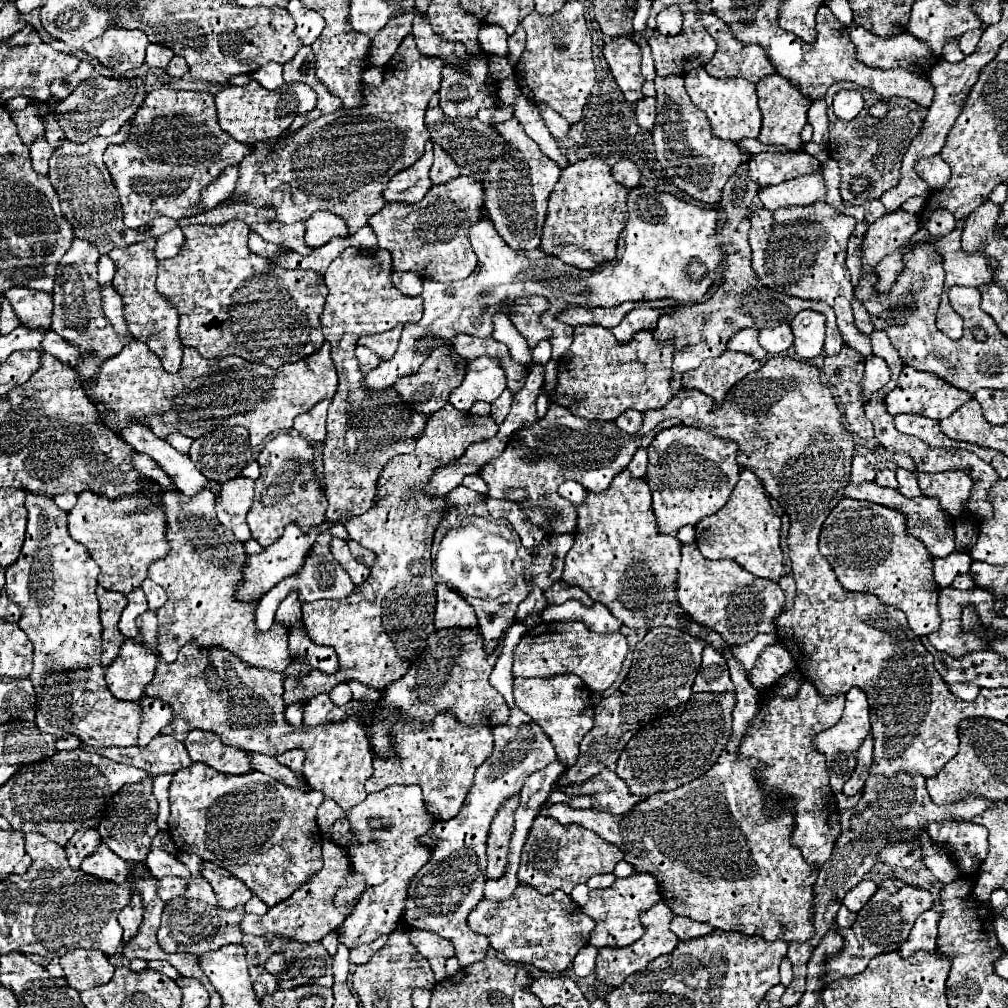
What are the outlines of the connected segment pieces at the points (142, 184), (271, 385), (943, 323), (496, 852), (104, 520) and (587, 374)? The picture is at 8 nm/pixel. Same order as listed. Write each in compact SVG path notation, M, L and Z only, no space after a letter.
M154 89L130 119L130 133L122 145L108 145L104 163L120 193L128 229L148 225L156 215L180 219L222 169L238 165L252 147L234 141L216 121L210 93Z
M134 339L118 357L106 361L90 385L82 385L92 399L102 399L108 407L104 425L116 431L116 425L126 421L142 421L150 425L154 435L164 439L168 433L180 431L186 437L198 439L216 427L242 425L250 433L250 443L256 447L268 435L282 429L292 429L294 417L308 413L318 401L332 399L338 387L336 367L330 359L330 343L310 357L284 365L274 371L266 365L248 363L240 357L204 359L196 349L184 347L182 369L170 375L148 345Z
M942 301L942 303L940 303L936 327L938 327L942 333L946 333L950 339L958 339L958 337L962 337L962 333L964 333L964 321L962 321L962 317L950 307L948 301Z
M512 795L508 797L492 825L490 825L490 831L488 831L488 867L486 867L486 877L488 879L498 879L502 877L502 873L506 871L506 861L508 861L508 849L510 849L510 833L512 833L512 827L514 827L514 811L518 807L518 801L520 801L520 795Z
M92 493L78 495L78 503L68 513L68 531L98 563L100 587L126 595L142 585L152 561L166 557L170 547L166 547L166 521L158 501L158 493L140 493L138 497L122 497L118 501Z
M580 325L572 347L558 361L558 383L554 393L576 395L578 403L568 411L582 419L616 421L626 409L648 411L662 409L672 399L672 341L658 343L652 333L638 333L630 343L618 345L610 329L598 325Z

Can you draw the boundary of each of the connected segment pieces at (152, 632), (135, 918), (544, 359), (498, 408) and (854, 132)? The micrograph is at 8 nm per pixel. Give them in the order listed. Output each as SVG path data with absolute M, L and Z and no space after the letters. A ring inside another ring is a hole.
M146 611L140 619L138 619L142 637L144 637L144 645L150 647L156 653L156 613L154 611Z
M132 891L128 905L118 915L118 923L124 929L124 943L128 943L134 937L134 933L138 931L138 925L142 921L142 913L144 913L142 897L140 897L138 891Z
M540 341L540 345L534 347L532 355L534 355L534 363L546 365L550 361L550 343L548 341Z
M504 389L502 395L492 403L492 413L490 413L490 417L492 417L498 425L506 419L506 415L508 415L508 411L510 411L510 405L512 405L512 397L514 397L514 393L512 393L510 389Z
M846 81L833 84L828 89L824 100L826 105L828 105L828 125L830 125L828 127L828 131L830 131L828 153L838 163L840 175L842 175L842 179L840 179L840 195L846 197L850 193L850 183L856 177L868 177L872 181L870 191L860 193L864 201L878 199L882 193L894 189L898 185L898 181L900 181L900 171L898 169L900 169L902 157L904 157L906 149L910 147L912 139L920 133L922 121L924 121L928 109L920 107L920 105L914 105L914 101L910 101L910 99L896 97L896 99L888 101L888 113L886 113L886 117L874 119L874 117L868 115L868 107L874 105L874 101L880 101L880 97L872 89L861 88L854 83ZM851 88L864 93L866 107L852 121L840 123L840 119L836 119L834 113L832 113L833 97L840 89L851 90Z

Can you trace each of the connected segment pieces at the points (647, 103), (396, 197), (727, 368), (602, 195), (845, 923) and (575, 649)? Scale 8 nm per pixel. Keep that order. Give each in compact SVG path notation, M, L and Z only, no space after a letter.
M644 97L642 101L636 103L636 119L638 119L638 125L642 129L652 131L654 117L656 117L656 99L654 97Z
M428 141L422 159L390 179L384 191L384 199L390 203L408 203L408 205L422 201L422 197L432 187L432 181L428 177L430 165L432 165L432 143Z
M730 351L730 353L724 353L722 357L704 361L702 367L698 367L696 371L686 371L682 375L682 385L686 389L702 391L704 395L712 397L714 403L720 407L732 385L736 385L742 377L762 367L754 357L742 353L742 359L740 359L738 355L740 353Z
M584 159L562 169L560 181L548 199L548 219L542 233L542 249L578 269L596 269L616 259L616 243L628 223L628 189L612 177L610 165L600 159Z
M842 905L840 911L838 911L838 917L836 917L836 925L838 927L850 927L854 921L856 921L856 915Z
M580 621L541 623L527 630L514 647L514 677L542 677L550 679L564 673L578 675L592 693L606 691L620 673L622 661L626 659L628 643L622 633L592 633Z

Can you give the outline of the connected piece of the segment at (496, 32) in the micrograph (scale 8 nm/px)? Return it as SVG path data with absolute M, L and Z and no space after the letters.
M482 25L480 33L478 33L478 41L480 41L480 47L486 51L486 53L492 53L492 55L502 55L506 57L510 51L508 51L508 43L506 43L508 35L502 27L498 25Z

